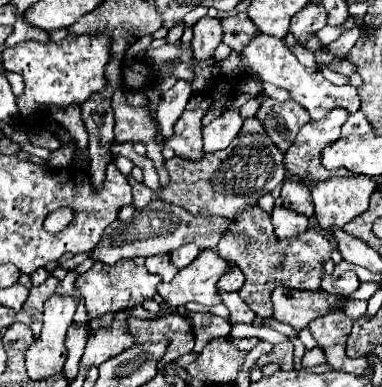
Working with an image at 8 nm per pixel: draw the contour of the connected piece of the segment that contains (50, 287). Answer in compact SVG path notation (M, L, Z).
M50 275L40 287L32 287L32 289L30 289L30 295L28 295L26 303L24 303L24 309L36 309L36 311L42 311L44 301L56 291L58 283L60 283L60 281L58 281L56 277Z

